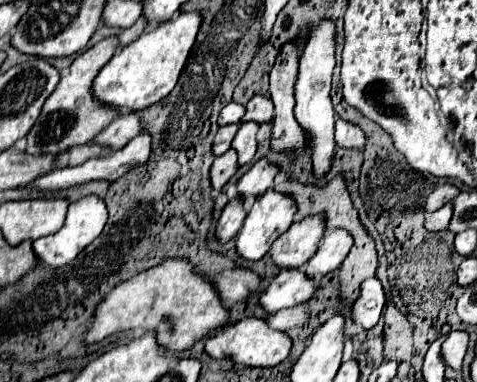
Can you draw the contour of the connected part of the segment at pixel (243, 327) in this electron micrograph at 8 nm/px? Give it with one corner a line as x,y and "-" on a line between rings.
243,318
237,324
229,324
223,330
215,332
215,336
211,336
205,342
205,352
213,358
227,358
233,360
235,364
243,364
243,366
277,366
281,364
289,352
291,352
291,338
283,332
283,330
275,330
269,326
267,320
261,318

